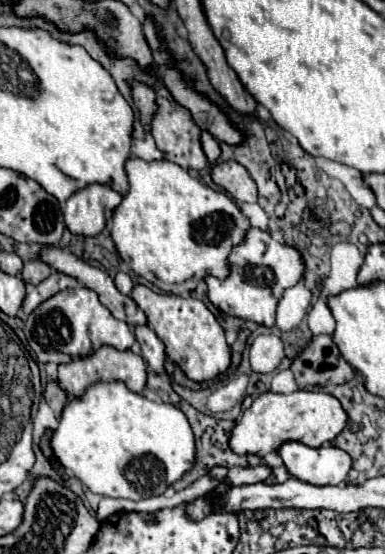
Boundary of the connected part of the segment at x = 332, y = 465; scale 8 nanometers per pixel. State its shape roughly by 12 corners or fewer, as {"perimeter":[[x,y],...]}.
{"perimeter":[[291,441],[279,455],[293,477],[321,487],[343,483],[351,457],[333,445]]}

